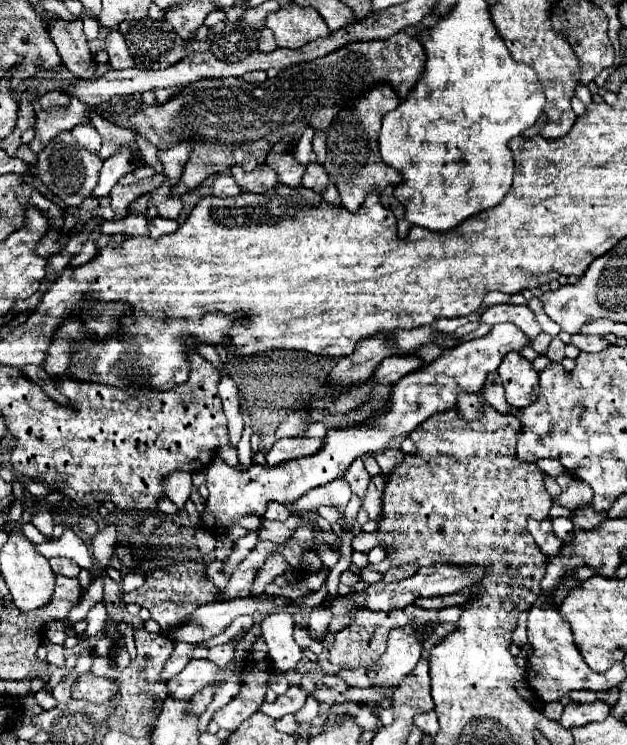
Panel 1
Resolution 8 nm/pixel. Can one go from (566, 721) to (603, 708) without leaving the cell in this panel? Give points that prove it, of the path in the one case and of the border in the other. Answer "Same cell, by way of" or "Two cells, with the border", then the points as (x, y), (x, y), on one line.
Same cell, by way of (585, 708)

